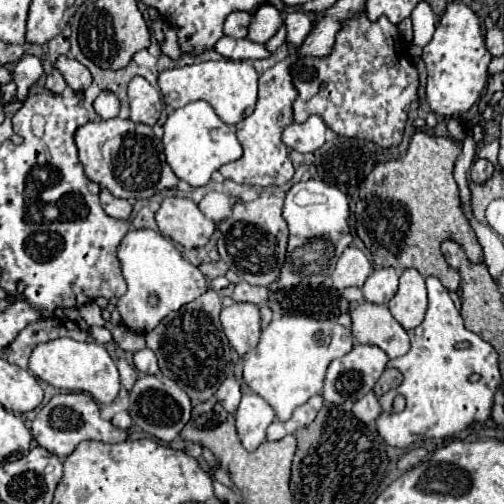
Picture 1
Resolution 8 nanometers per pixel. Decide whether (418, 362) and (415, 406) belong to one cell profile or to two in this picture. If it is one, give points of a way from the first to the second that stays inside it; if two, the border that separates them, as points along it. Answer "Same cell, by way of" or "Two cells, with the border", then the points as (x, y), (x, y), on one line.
Same cell, by way of (420, 406)

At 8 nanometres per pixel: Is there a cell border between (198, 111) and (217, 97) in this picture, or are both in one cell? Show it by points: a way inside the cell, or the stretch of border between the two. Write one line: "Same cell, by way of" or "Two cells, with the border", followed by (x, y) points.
Two cells, with the border (171, 110), (179, 109), (194, 101), (204, 100), (212, 106), (216, 115), (224, 123), (236, 126)

